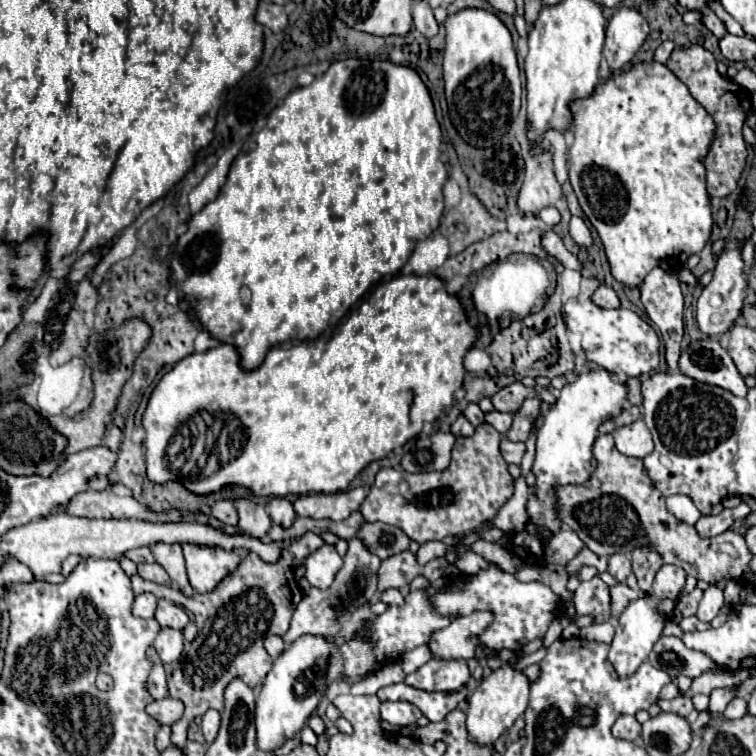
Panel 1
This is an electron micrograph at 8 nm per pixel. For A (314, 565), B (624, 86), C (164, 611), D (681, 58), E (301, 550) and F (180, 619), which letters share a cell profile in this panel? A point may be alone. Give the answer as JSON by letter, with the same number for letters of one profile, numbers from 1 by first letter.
{"A":1,"B":2,"C":3,"D":4,"E":5,"F":3}

